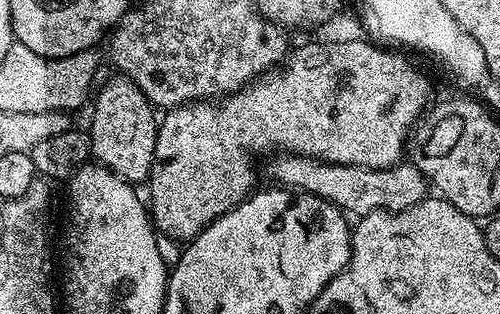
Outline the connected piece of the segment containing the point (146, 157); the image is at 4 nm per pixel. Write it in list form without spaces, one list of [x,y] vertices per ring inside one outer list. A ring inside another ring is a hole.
[[[117,76],[98,94],[98,99],[94,102],[94,119],[88,125],[90,136],[90,148],[93,157],[101,165],[107,166],[114,174],[126,179],[131,184],[145,183],[150,176],[150,169],[154,163],[154,149],[158,139],[159,119],[154,119],[155,107],[150,99],[144,96],[144,92],[134,83],[131,78]]]

